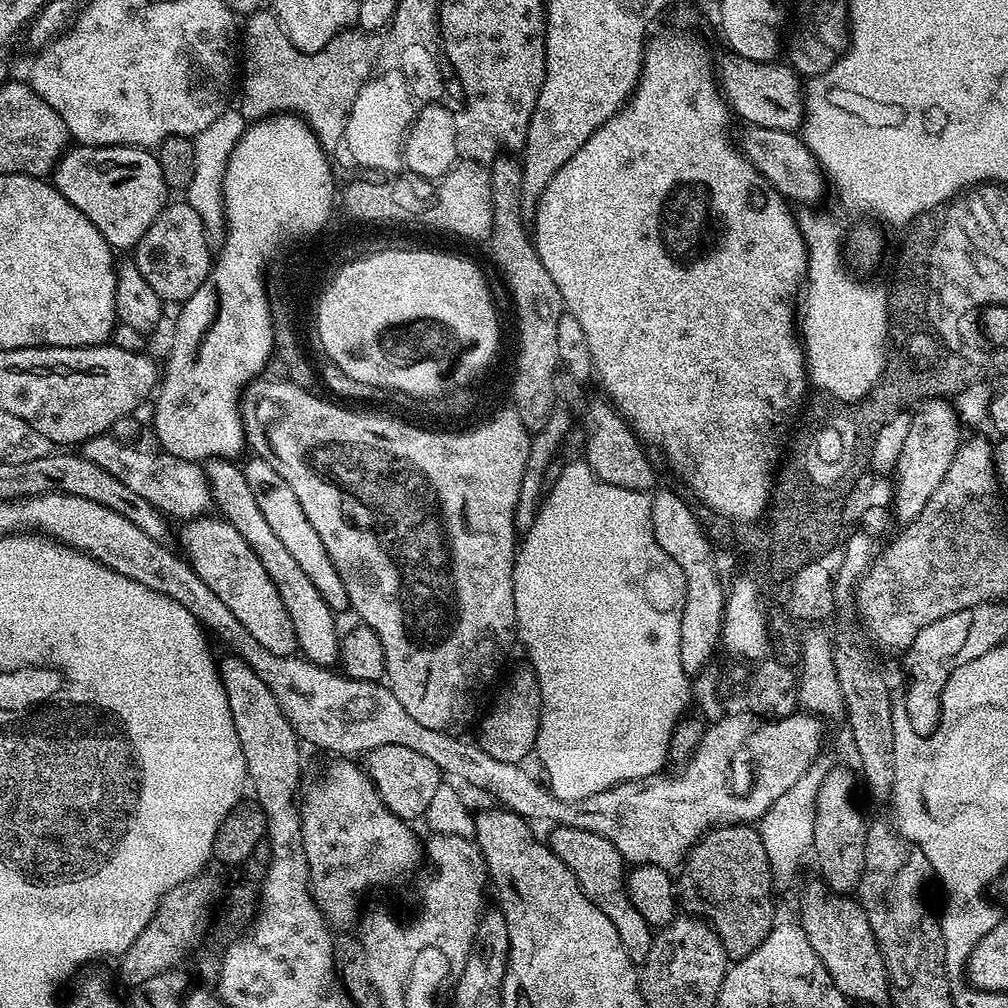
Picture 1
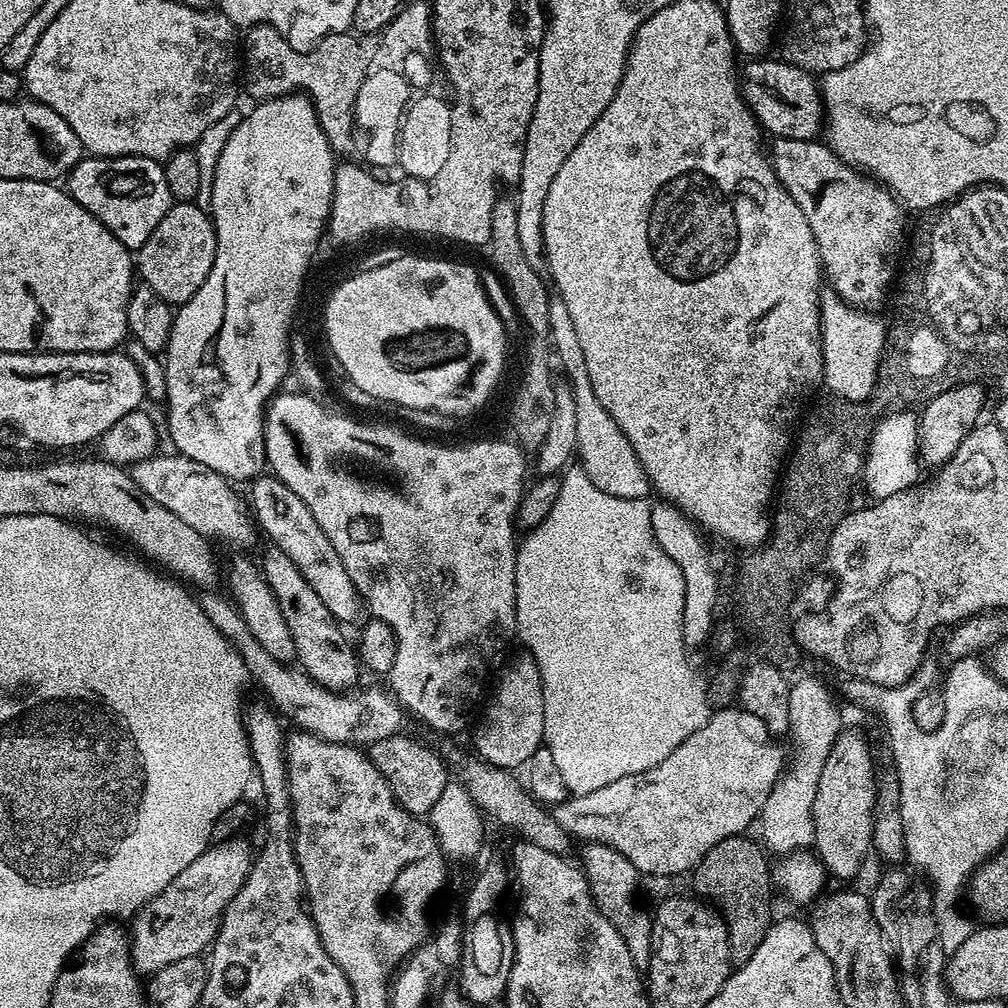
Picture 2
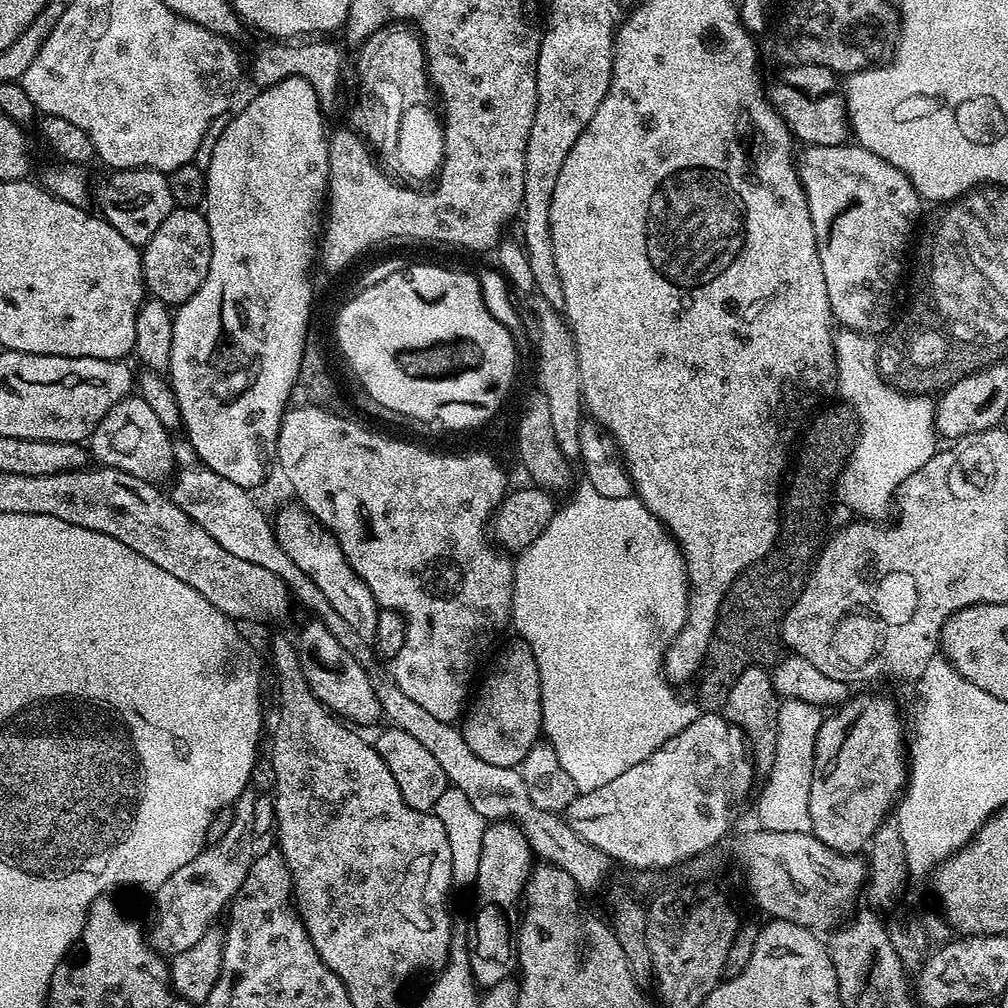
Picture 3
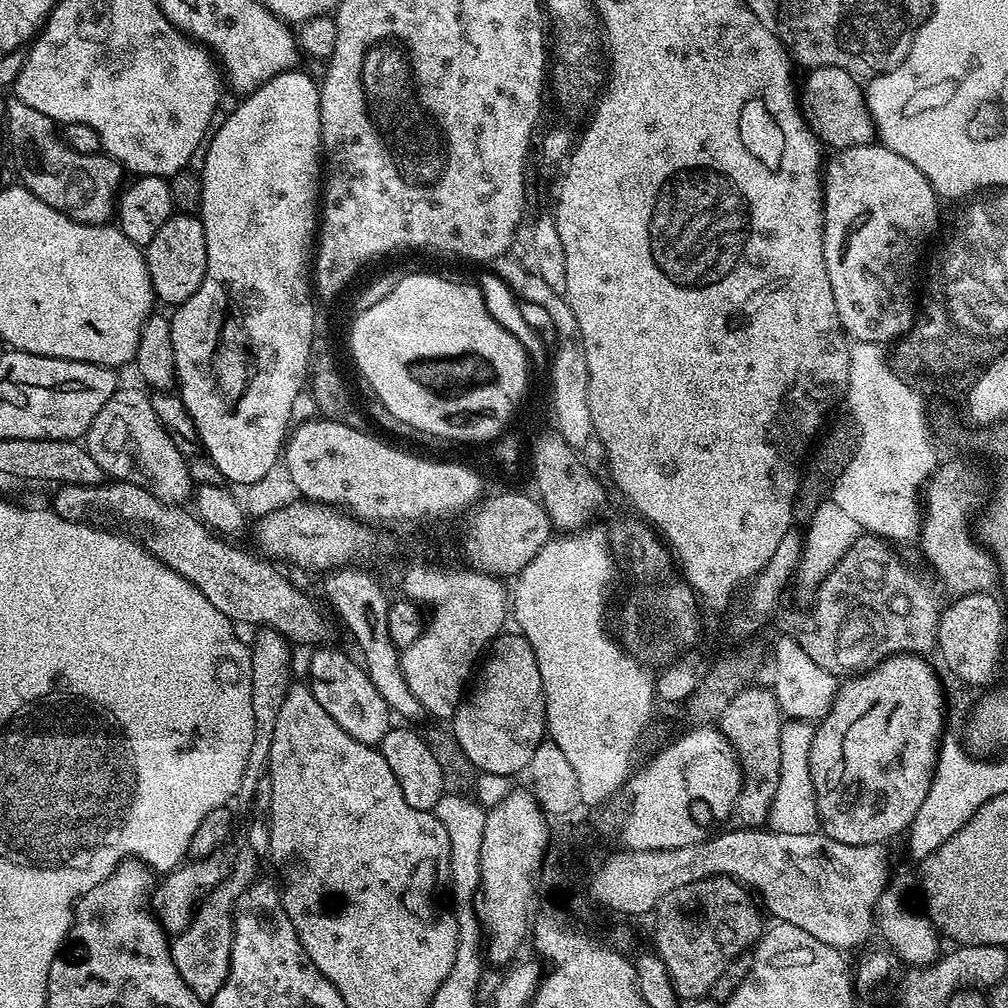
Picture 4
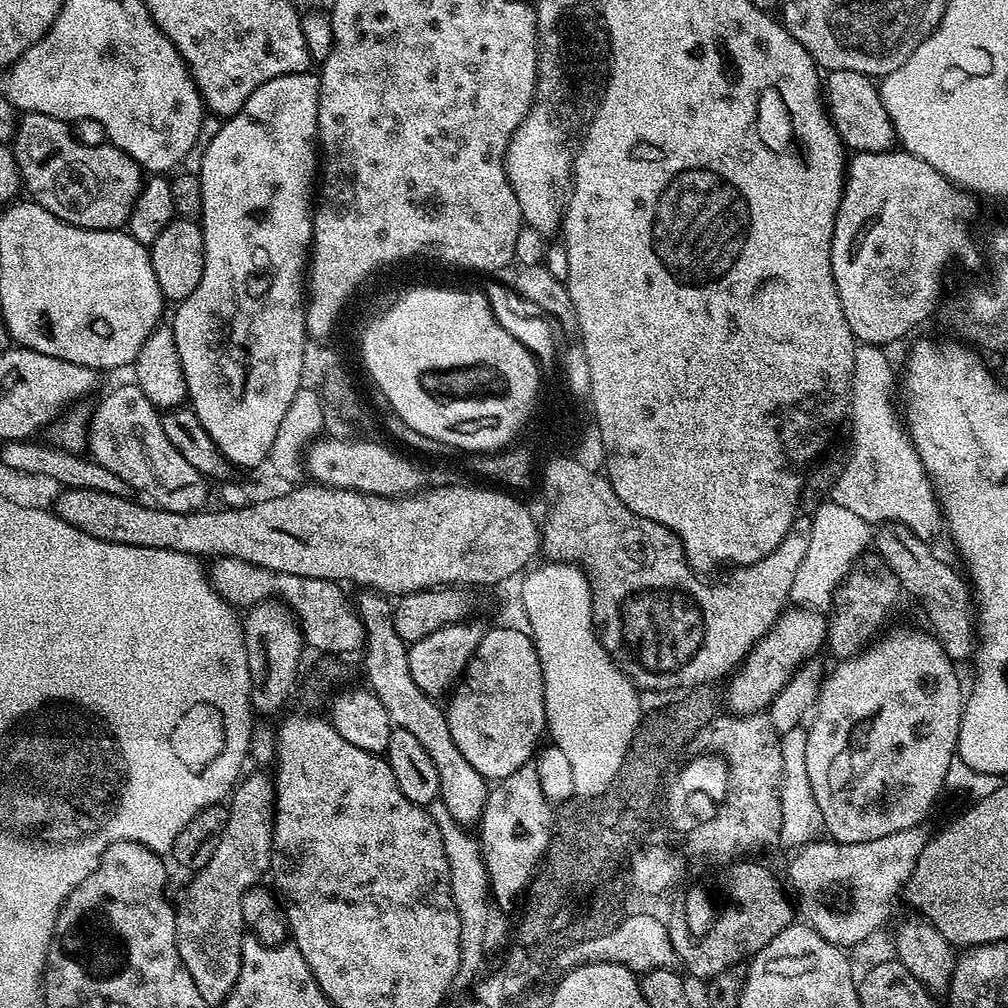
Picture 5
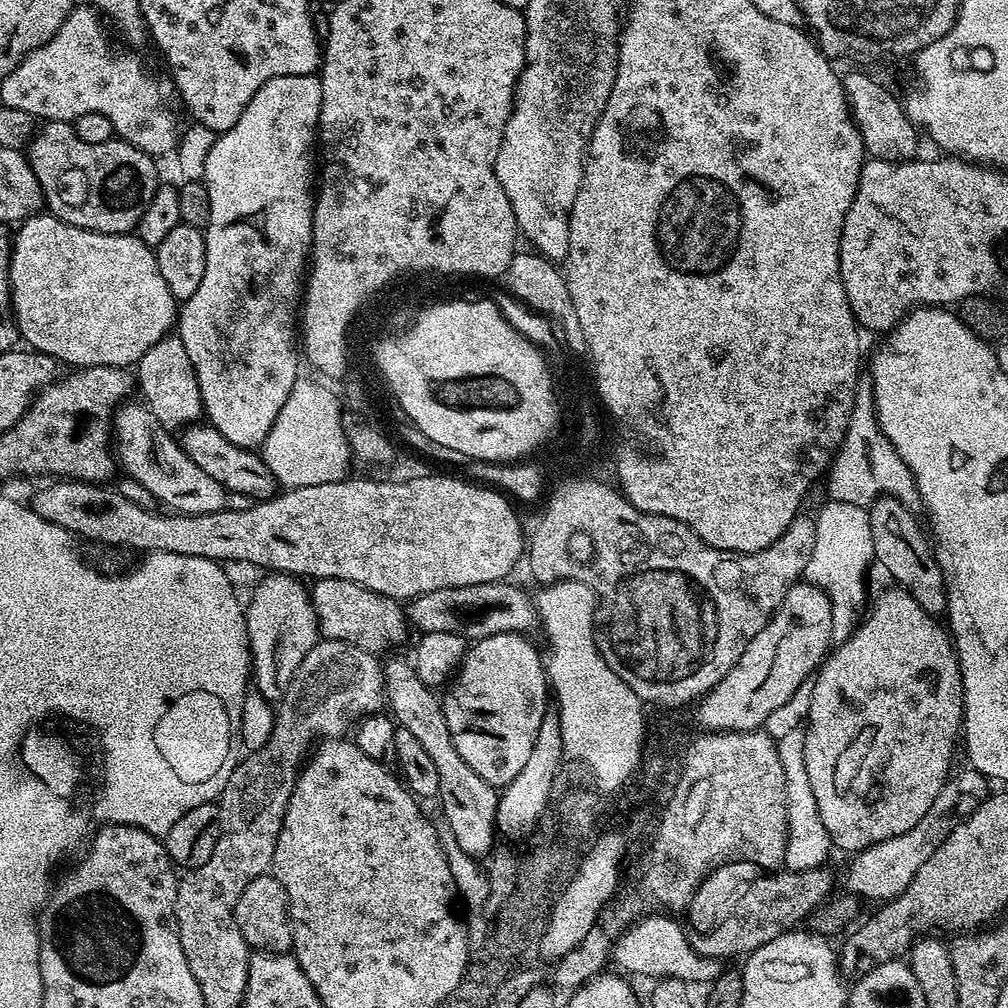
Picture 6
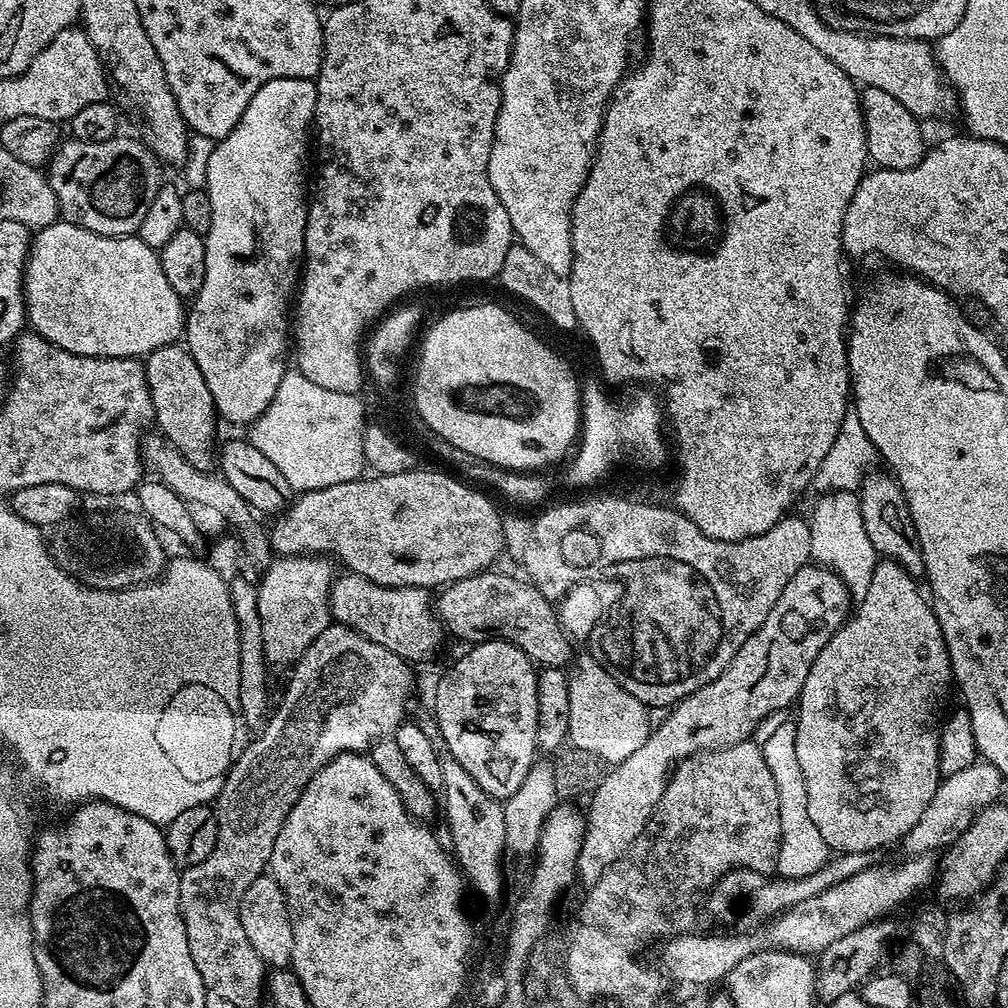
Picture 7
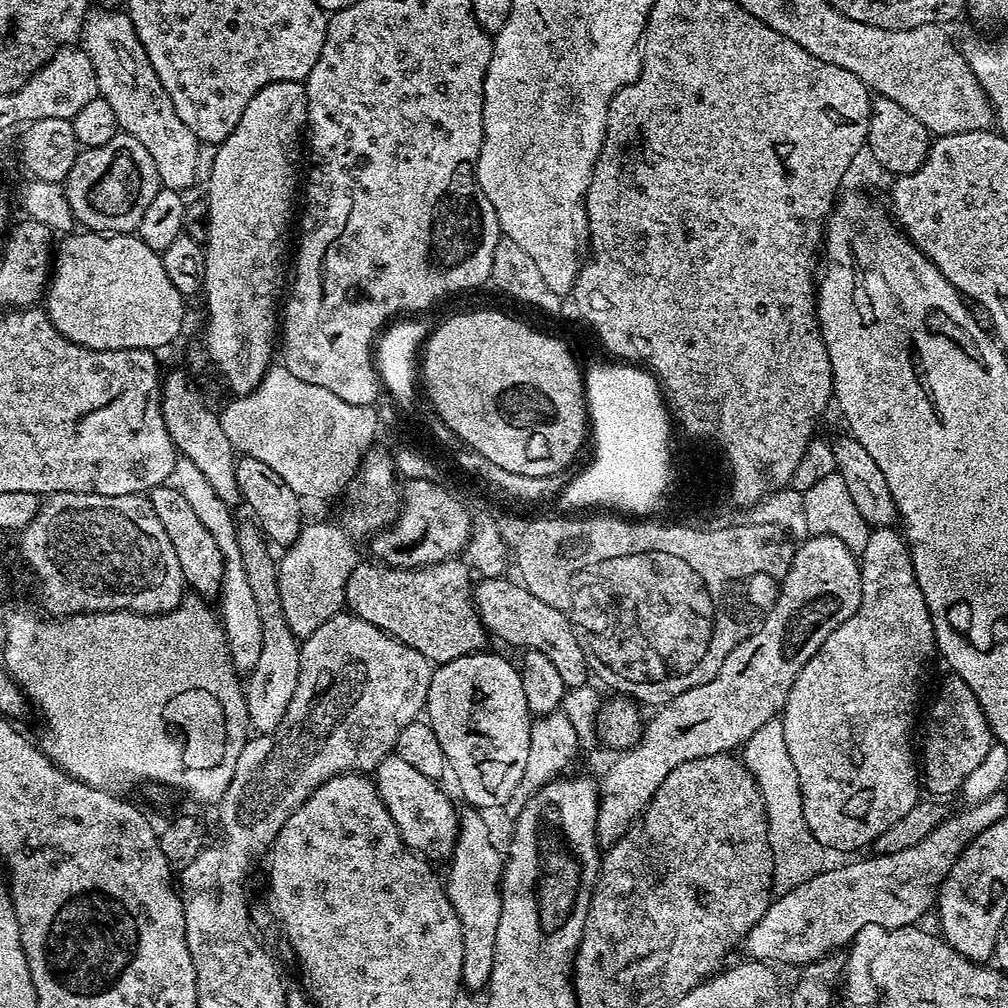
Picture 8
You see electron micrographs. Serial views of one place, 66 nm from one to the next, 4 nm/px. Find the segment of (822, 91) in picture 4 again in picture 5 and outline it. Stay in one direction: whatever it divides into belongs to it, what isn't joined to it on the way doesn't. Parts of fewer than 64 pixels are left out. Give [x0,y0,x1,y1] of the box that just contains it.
[822,70,897,152]

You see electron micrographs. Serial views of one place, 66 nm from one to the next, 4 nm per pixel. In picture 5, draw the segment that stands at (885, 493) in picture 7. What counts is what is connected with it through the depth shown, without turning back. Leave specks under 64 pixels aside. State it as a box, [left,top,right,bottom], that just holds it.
[874,524,976,662]

